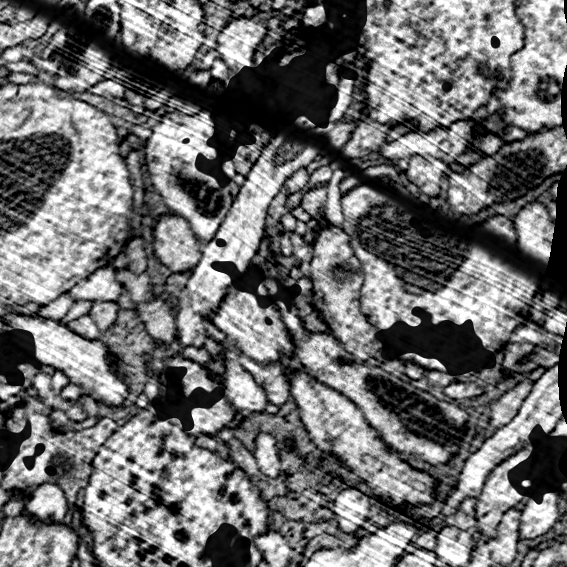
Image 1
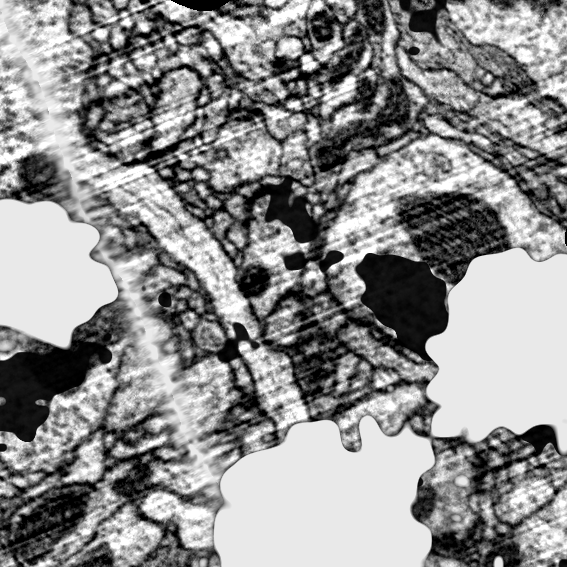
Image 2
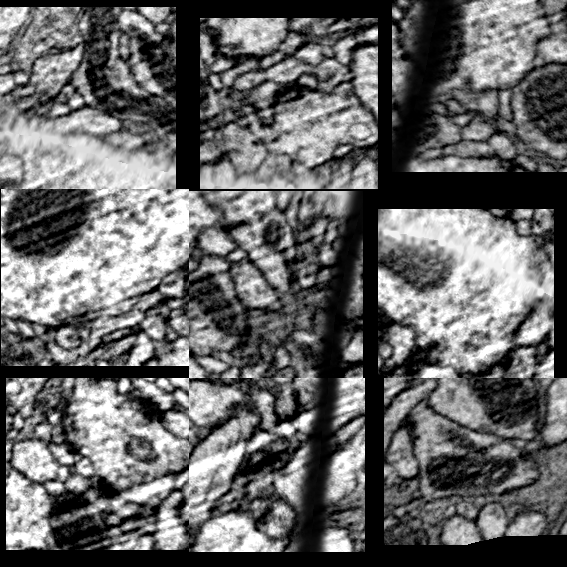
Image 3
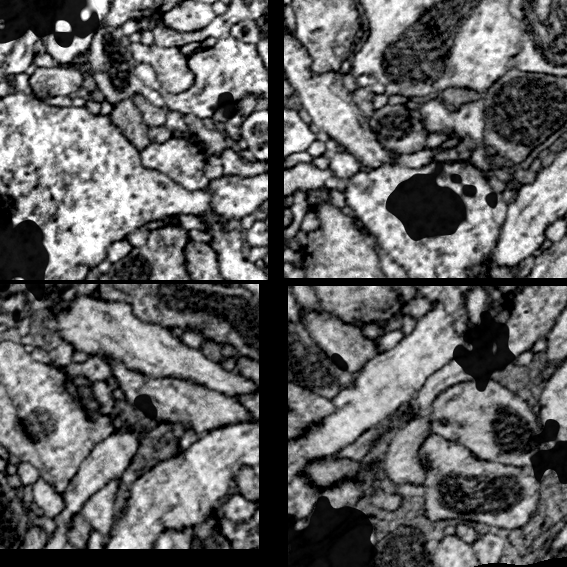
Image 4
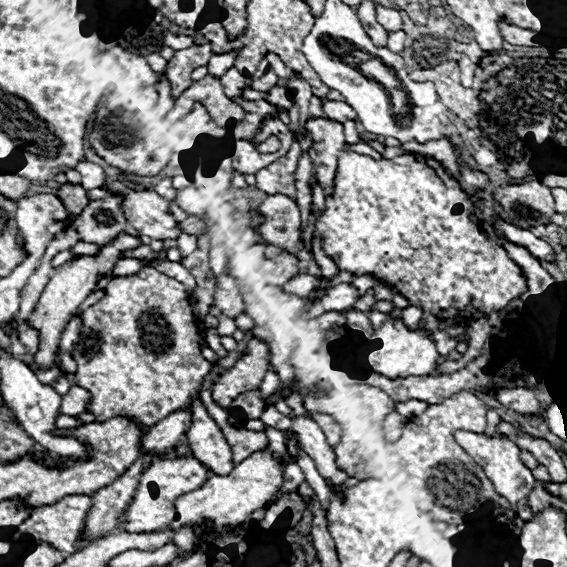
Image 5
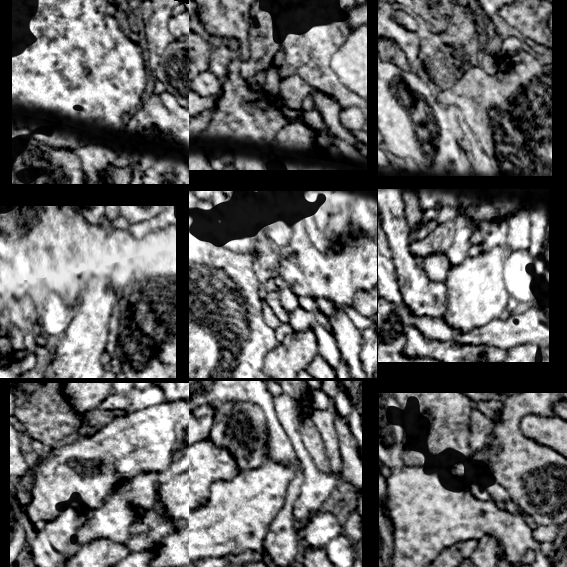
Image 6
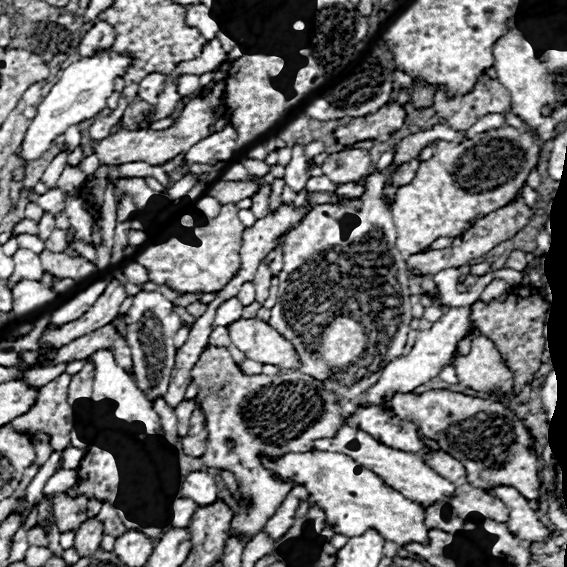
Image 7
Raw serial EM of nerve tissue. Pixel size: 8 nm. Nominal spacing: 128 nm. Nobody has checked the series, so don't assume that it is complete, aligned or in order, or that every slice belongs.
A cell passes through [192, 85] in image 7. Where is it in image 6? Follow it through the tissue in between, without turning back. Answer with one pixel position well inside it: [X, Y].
[329, 107]

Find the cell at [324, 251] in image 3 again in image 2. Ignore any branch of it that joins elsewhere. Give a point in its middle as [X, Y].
[190, 319]

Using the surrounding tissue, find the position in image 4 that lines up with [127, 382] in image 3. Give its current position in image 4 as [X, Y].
[46, 361]

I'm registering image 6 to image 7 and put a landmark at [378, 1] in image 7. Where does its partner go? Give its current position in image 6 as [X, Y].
[140, 46]

